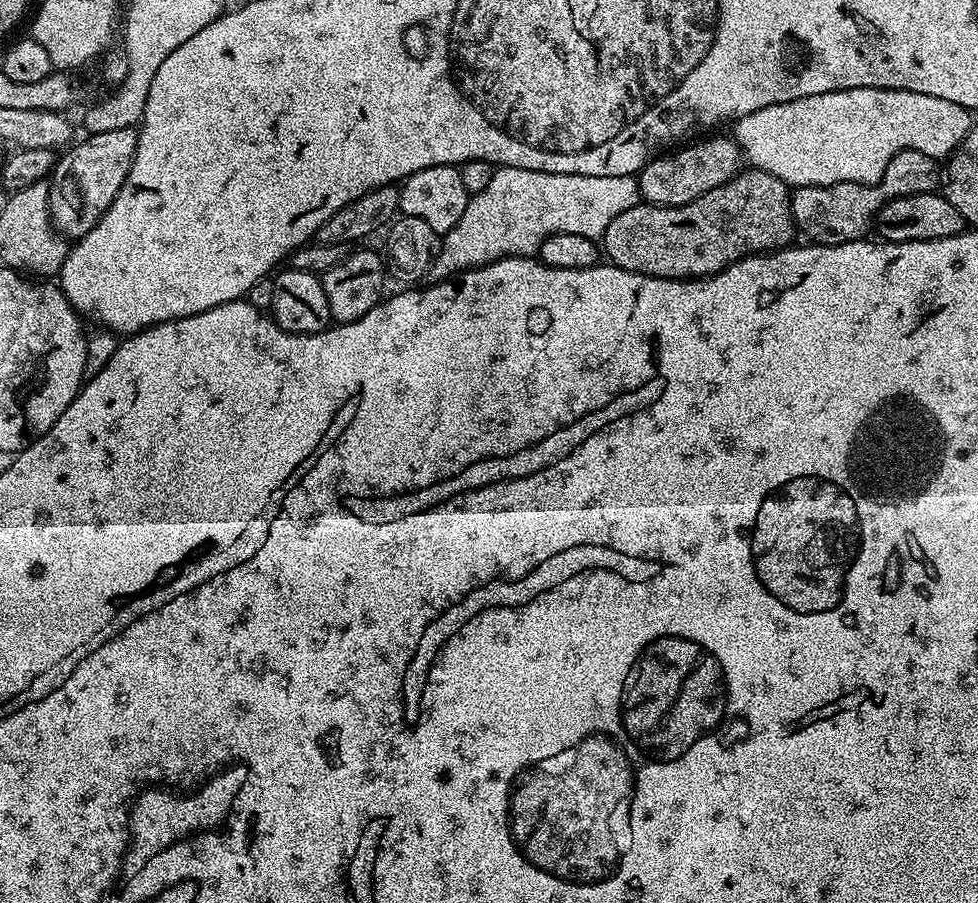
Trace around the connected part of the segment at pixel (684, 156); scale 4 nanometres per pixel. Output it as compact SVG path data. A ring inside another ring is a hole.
M731 135L712 136L689 148L684 147L657 156L638 173L641 201L658 206L682 206L686 202L694 202L694 198L702 198L706 190L714 190L714 186L730 182L730 178L742 170L742 153Z

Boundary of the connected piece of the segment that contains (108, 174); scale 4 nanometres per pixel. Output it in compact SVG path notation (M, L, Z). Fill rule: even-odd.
M135 127L122 130L106 130L85 135L84 141L73 143L55 161L48 185L48 217L52 226L65 238L85 236L110 210L110 202L122 188L122 182L130 174L136 149Z

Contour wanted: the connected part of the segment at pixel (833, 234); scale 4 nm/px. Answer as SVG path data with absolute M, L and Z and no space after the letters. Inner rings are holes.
M902 150L890 158L890 166L886 166L886 174L877 184L855 184L842 182L830 186L814 186L813 188L798 188L792 192L792 218L796 221L797 229L805 232L809 241L818 244L845 244L851 240L863 240L873 227L876 214L880 207L899 196L912 196L916 192L935 192L942 184L942 168L938 165L937 157L927 156L918 150Z

